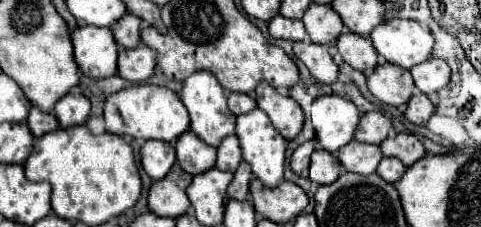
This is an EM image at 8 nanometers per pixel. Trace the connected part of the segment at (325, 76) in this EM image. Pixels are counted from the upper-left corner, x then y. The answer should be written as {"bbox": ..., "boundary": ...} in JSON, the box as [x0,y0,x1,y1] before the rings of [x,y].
{"bbox":[294,41,338,83],"boundary":[[[308,41],[294,43],[294,53],[298,59],[306,63],[310,73],[320,81],[320,83],[336,83],[338,79],[338,65],[334,63],[328,45],[316,45]]]}

